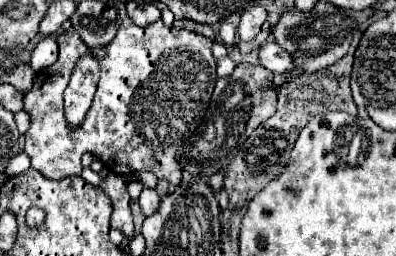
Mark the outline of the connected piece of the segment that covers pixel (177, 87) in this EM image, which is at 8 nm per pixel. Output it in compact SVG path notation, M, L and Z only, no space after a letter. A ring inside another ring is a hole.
M126 19L126 23L122 23L122 27L118 29L114 41L98 51L90 51L74 29L60 33L58 45L60 45L58 61L48 69L38 71L32 89L24 95L24 109L32 115L32 125L26 131L24 153L30 157L32 167L42 171L42 175L46 175L48 179L79 176L83 169L81 157L88 151L116 175L152 171L156 177L168 179L172 185L178 185L182 179L182 171L176 161L178 147L182 147L186 139L190 139L190 135L194 135L198 123L204 119L216 83L216 59L210 49L212 41L194 31L168 27L162 21L156 21L148 27L138 27L132 19ZM88 53L92 53L100 63L100 81L96 97L86 113L82 127L78 127L78 131L70 131L64 119L62 95L70 83L74 65Z

